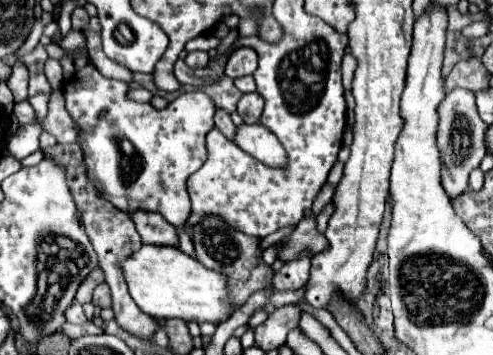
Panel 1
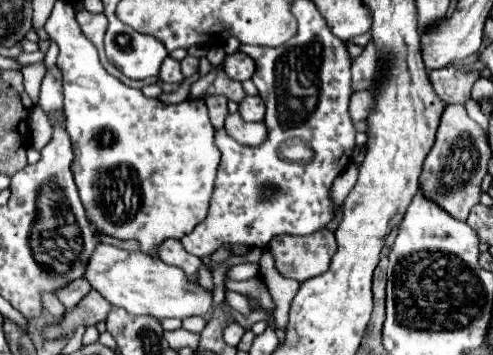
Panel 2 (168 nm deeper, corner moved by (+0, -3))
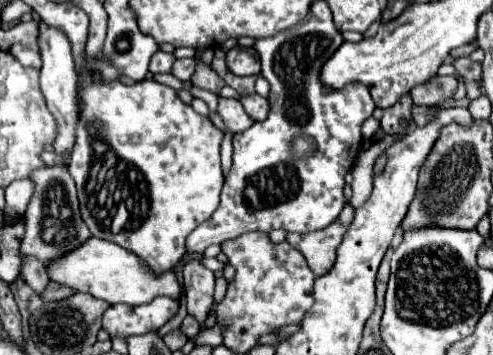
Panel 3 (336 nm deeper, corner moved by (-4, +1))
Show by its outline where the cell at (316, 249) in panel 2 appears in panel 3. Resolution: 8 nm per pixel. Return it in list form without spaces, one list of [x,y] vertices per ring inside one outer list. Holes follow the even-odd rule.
[[[347,202],[340,218],[328,228],[318,230],[318,232],[308,232],[308,234],[288,234],[286,242],[294,246],[298,252],[302,252],[302,256],[308,262],[308,268],[316,276],[322,276],[334,266],[336,248],[340,246],[342,236],[348,230],[352,218],[354,218],[354,209]]]

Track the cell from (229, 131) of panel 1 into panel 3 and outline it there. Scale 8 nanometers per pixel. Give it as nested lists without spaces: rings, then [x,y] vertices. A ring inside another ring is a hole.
[[[198,60],[198,66],[196,66],[196,72],[192,74],[192,84],[196,84],[198,88],[204,88],[204,90],[210,90],[212,94],[218,94],[220,88],[224,86],[224,80],[206,64],[202,64]]]

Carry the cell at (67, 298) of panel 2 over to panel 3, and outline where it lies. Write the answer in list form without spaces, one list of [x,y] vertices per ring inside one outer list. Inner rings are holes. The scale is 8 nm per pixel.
[[[50,282],[46,292],[42,294],[44,302],[54,302],[54,300],[64,300],[64,298],[70,298],[70,294],[74,294],[72,288],[66,288],[64,284],[54,284]]]

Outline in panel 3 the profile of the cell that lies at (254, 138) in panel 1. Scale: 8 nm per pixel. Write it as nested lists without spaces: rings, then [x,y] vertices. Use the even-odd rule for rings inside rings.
[[[218,98],[218,114],[222,116],[226,130],[232,134],[244,132],[246,128],[250,128],[250,124],[254,124],[254,120],[244,112],[242,104],[232,98]]]

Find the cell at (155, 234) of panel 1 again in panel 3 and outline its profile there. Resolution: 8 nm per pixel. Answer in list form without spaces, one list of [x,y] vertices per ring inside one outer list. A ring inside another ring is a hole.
[[[188,260],[182,266],[184,276],[184,298],[188,306],[188,314],[198,318],[200,324],[204,324],[208,312],[214,306],[212,294],[214,294],[214,272],[208,270],[202,260]]]

